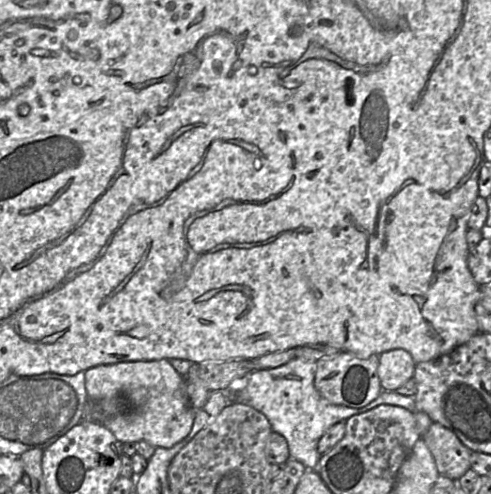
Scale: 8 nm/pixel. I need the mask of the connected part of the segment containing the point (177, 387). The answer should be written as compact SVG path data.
M169 360L104 364L91 367L84 373L85 387L90 400L124 395L129 401L129 411L102 422L122 443L144 440L156 448L171 448L191 431L196 411L188 405L184 391L185 377L174 369Z

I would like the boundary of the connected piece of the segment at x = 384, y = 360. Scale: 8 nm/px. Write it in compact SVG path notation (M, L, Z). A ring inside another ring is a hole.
M392 349L379 355L377 369L382 391L396 391L414 375L415 365L411 354L404 349Z

